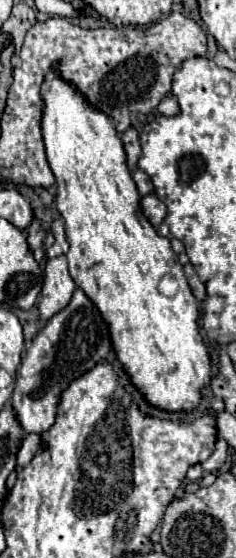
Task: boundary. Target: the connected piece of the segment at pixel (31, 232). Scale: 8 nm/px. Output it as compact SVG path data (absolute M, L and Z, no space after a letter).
M34 219L32 225L28 229L24 229L24 235L30 243L30 249L34 251L34 257L44 263L44 247L42 247L42 239L44 239L44 231L40 229L40 223Z

